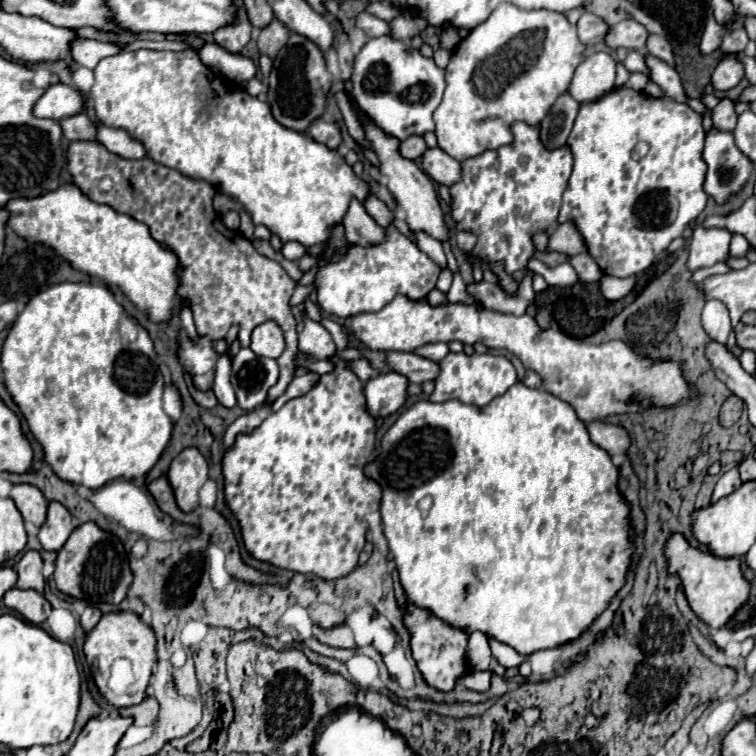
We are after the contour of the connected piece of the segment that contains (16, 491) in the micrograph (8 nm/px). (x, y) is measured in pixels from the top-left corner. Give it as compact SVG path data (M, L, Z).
M16 484L10 492L10 498L16 502L16 506L18 506L20 514L24 516L24 520L32 522L38 528L44 524L46 512L48 512L48 502L36 486Z

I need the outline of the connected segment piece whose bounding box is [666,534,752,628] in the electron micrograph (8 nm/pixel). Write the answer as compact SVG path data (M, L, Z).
M676 534L666 544L666 556L668 556L668 572L678 574L686 598L690 602L690 608L710 626L710 628L722 628L748 600L750 600L750 582L740 572L740 560L738 558L720 558L712 554L710 550L692 548L682 534Z

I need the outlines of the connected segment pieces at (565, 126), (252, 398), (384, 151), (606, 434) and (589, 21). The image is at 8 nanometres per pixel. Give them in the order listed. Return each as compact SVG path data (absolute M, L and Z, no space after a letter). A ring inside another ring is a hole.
M564 94L564 96L560 96L560 100L556 100L556 104L552 106L552 112L542 120L540 140L542 140L544 148L548 148L548 150L564 148L566 138L574 124L578 106L580 104L568 94Z
M242 348L234 362L238 380L234 382L234 392L250 404L260 404L266 398L266 388L274 386L278 380L278 362L272 358L260 358L250 348Z
M366 120L364 130L366 130L368 140L374 146L374 152L378 156L378 160L380 160L380 172L388 176L388 188L394 194L394 198L400 204L400 208L404 210L406 222L410 224L410 228L414 232L426 232L426 234L430 234L432 238L436 238L440 242L448 242L450 240L450 230L446 226L444 212L442 212L440 198L438 198L434 182L424 174L422 168L416 166L416 162L406 160L406 158L400 156L400 152L398 152L400 142L396 138L384 136L384 132L380 132L380 128L376 128L370 120Z
M592 420L586 424L590 438L596 446L600 446L602 450L606 450L610 456L618 456L618 454L626 454L632 440L628 436L628 432L622 426L616 424L606 424L604 420Z
M582 12L580 20L578 20L578 36L584 44L592 46L600 40L604 40L604 34L608 32L608 24L602 22L598 16L590 14L590 12Z

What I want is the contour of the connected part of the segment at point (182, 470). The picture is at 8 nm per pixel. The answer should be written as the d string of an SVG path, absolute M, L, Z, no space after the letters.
M186 448L172 460L168 470L168 482L182 512L192 512L194 508L198 508L198 492L206 480L208 462L196 448Z

